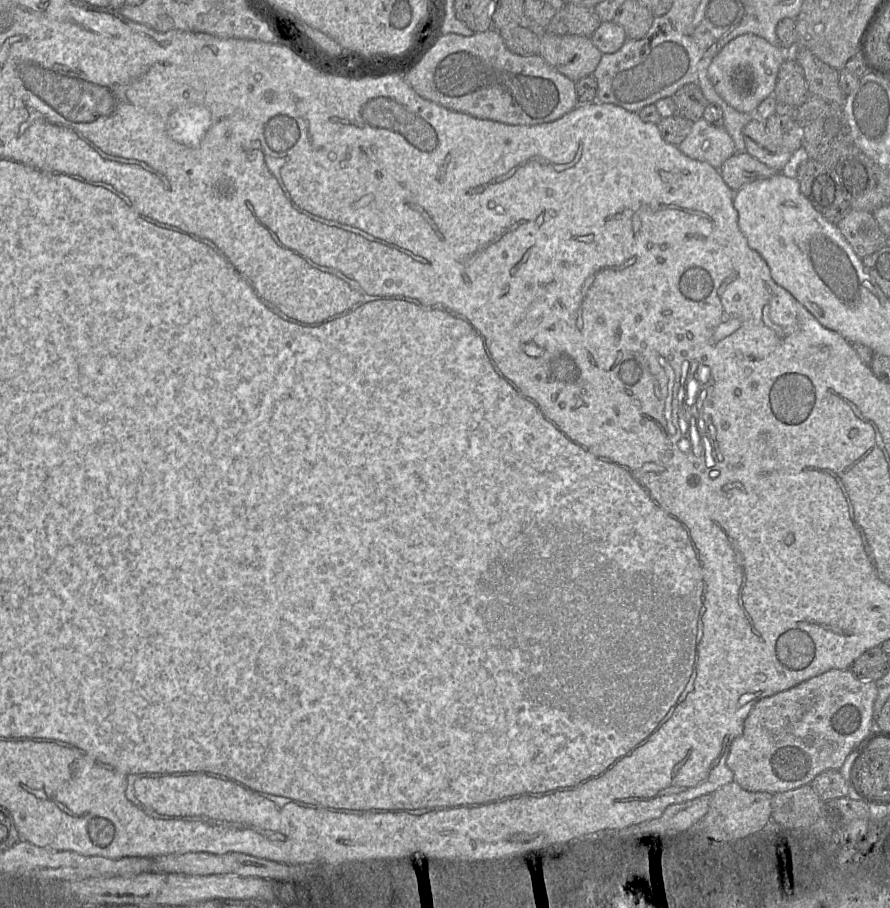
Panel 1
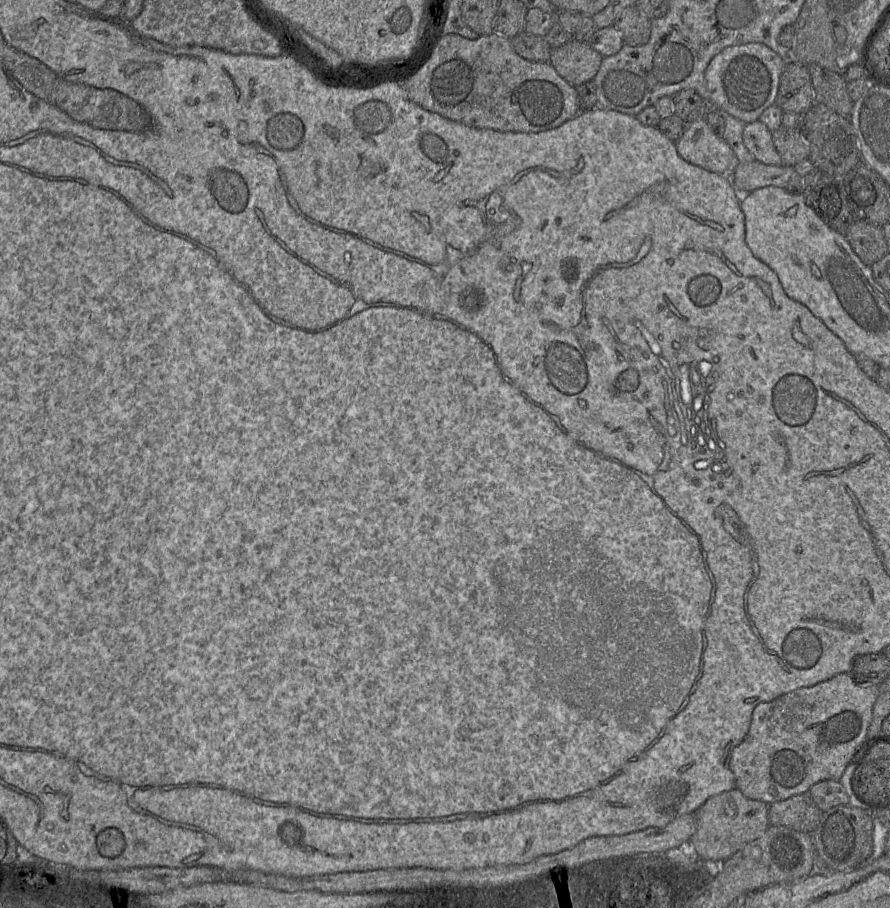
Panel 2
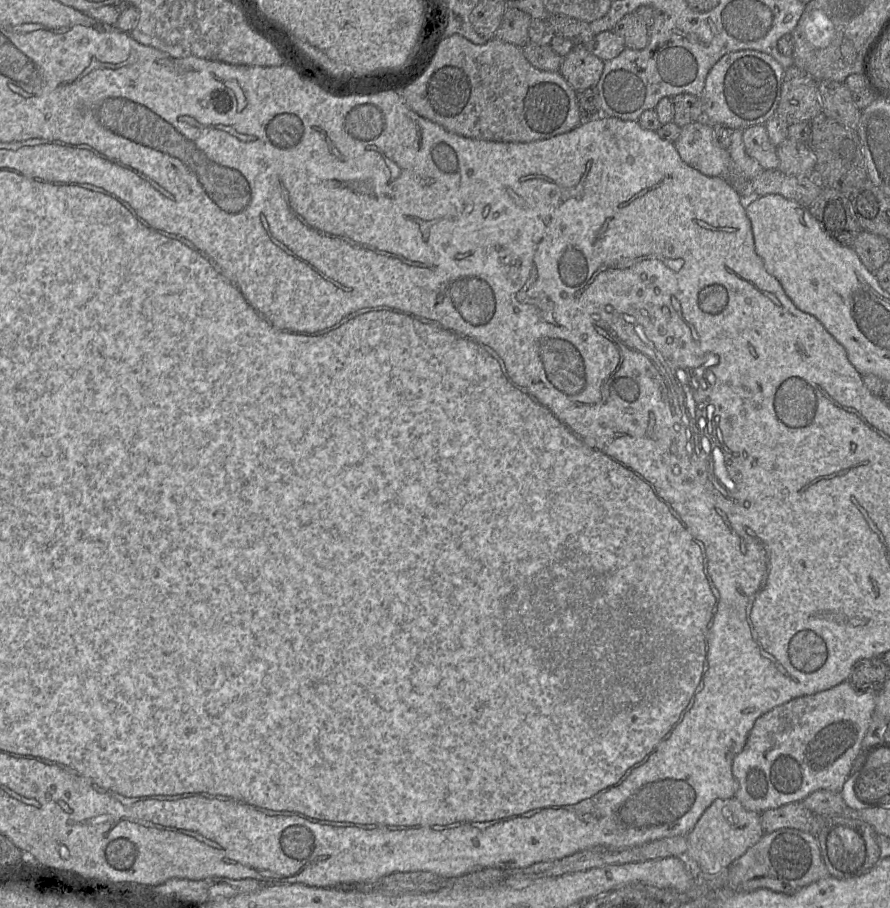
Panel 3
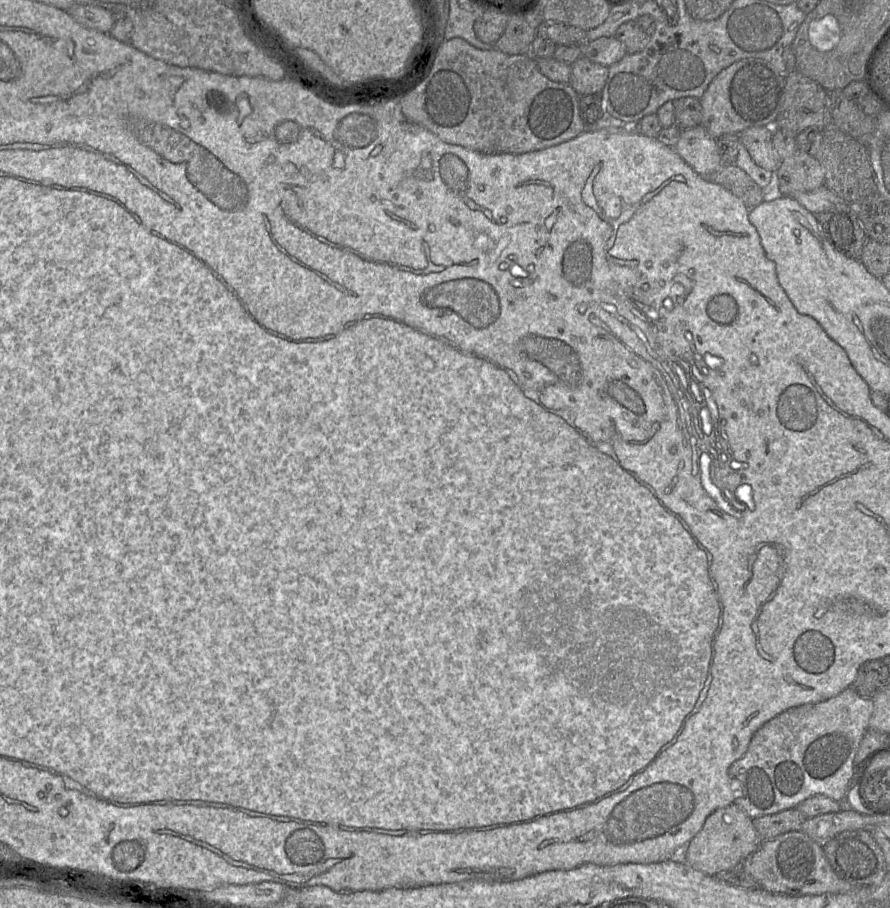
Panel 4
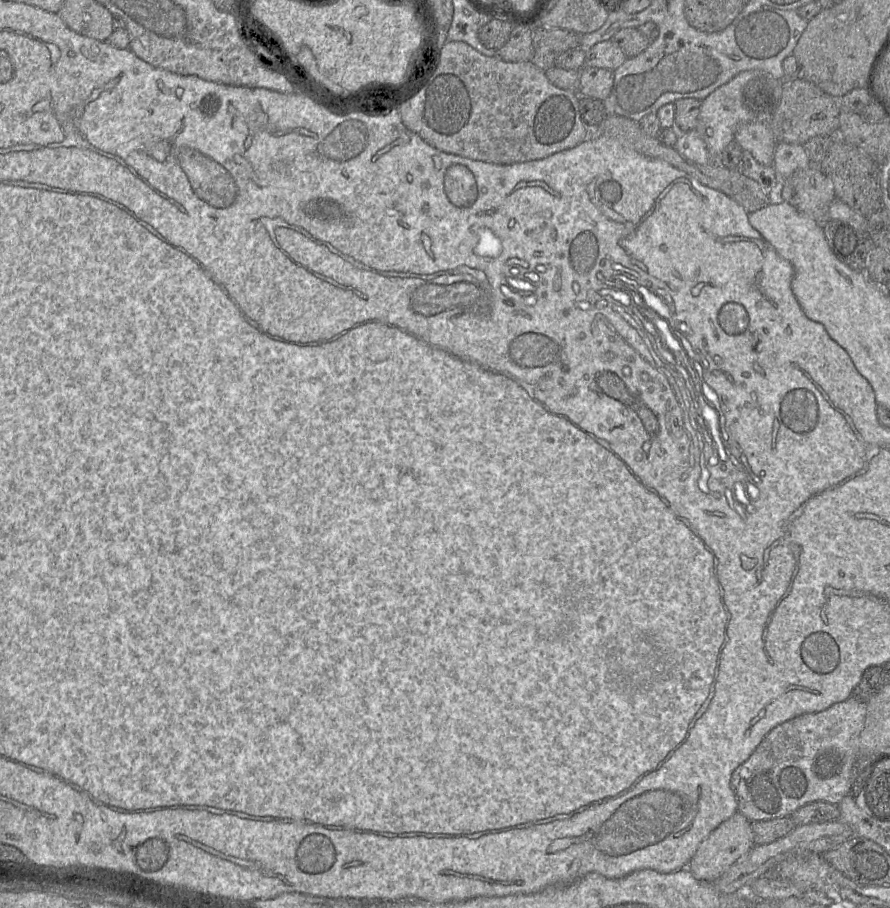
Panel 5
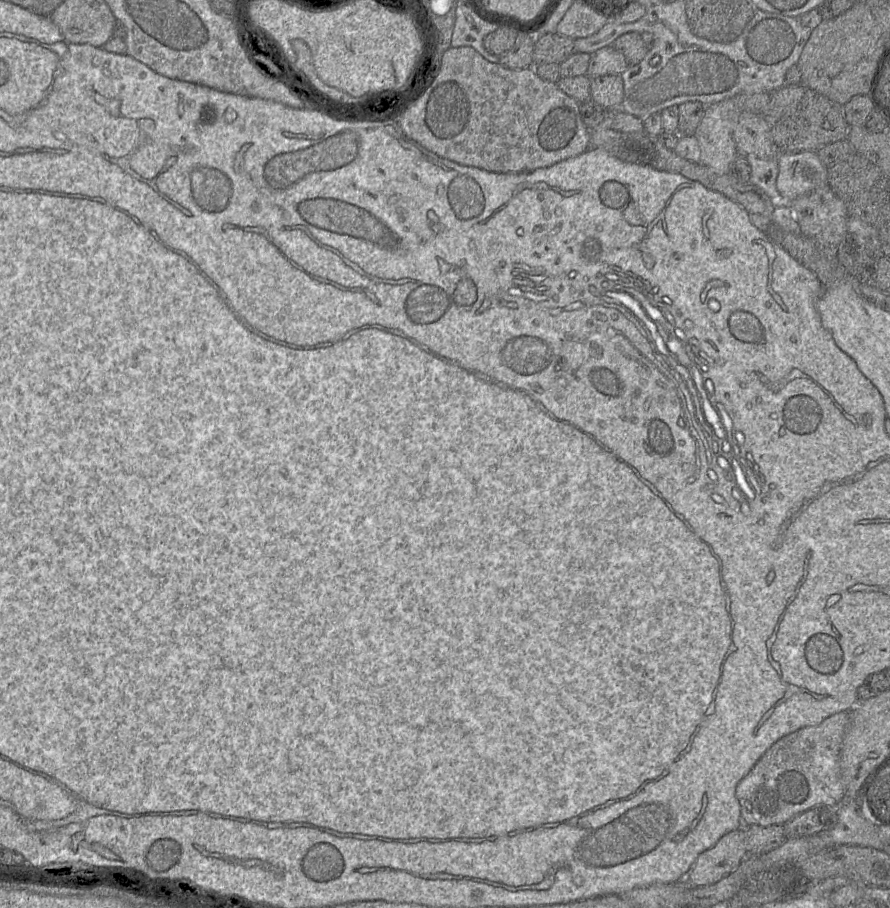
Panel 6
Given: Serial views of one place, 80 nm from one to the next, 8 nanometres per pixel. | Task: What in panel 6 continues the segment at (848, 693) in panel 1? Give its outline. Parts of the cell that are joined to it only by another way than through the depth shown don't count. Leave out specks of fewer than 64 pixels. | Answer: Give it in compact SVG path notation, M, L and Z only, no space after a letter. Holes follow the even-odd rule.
M850 712L835 713L821 723L794 731L770 746L737 784L743 826L783 825L795 815L818 805L838 806L844 798L840 750Z

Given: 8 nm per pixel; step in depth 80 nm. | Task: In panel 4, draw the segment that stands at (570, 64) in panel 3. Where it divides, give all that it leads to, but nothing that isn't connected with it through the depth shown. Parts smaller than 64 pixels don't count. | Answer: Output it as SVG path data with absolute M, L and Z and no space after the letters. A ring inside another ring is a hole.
M580 56L571 65L569 85L580 96L600 94L608 77L608 67Z

